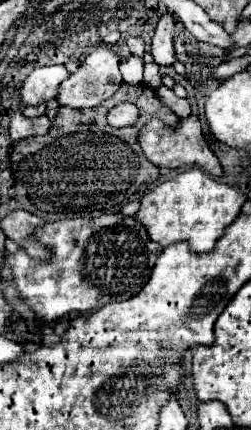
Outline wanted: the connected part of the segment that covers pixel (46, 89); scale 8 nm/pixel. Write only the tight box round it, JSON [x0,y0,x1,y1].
[19,65,69,105]

